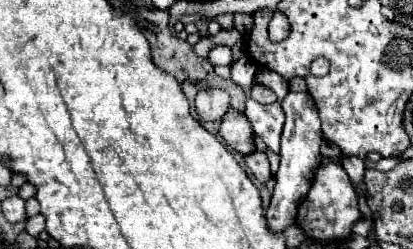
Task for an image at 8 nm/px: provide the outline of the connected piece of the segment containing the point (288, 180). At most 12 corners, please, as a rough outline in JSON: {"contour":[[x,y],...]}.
{"contour":[[288,92],[268,226],[282,232],[322,162],[308,92]]}

